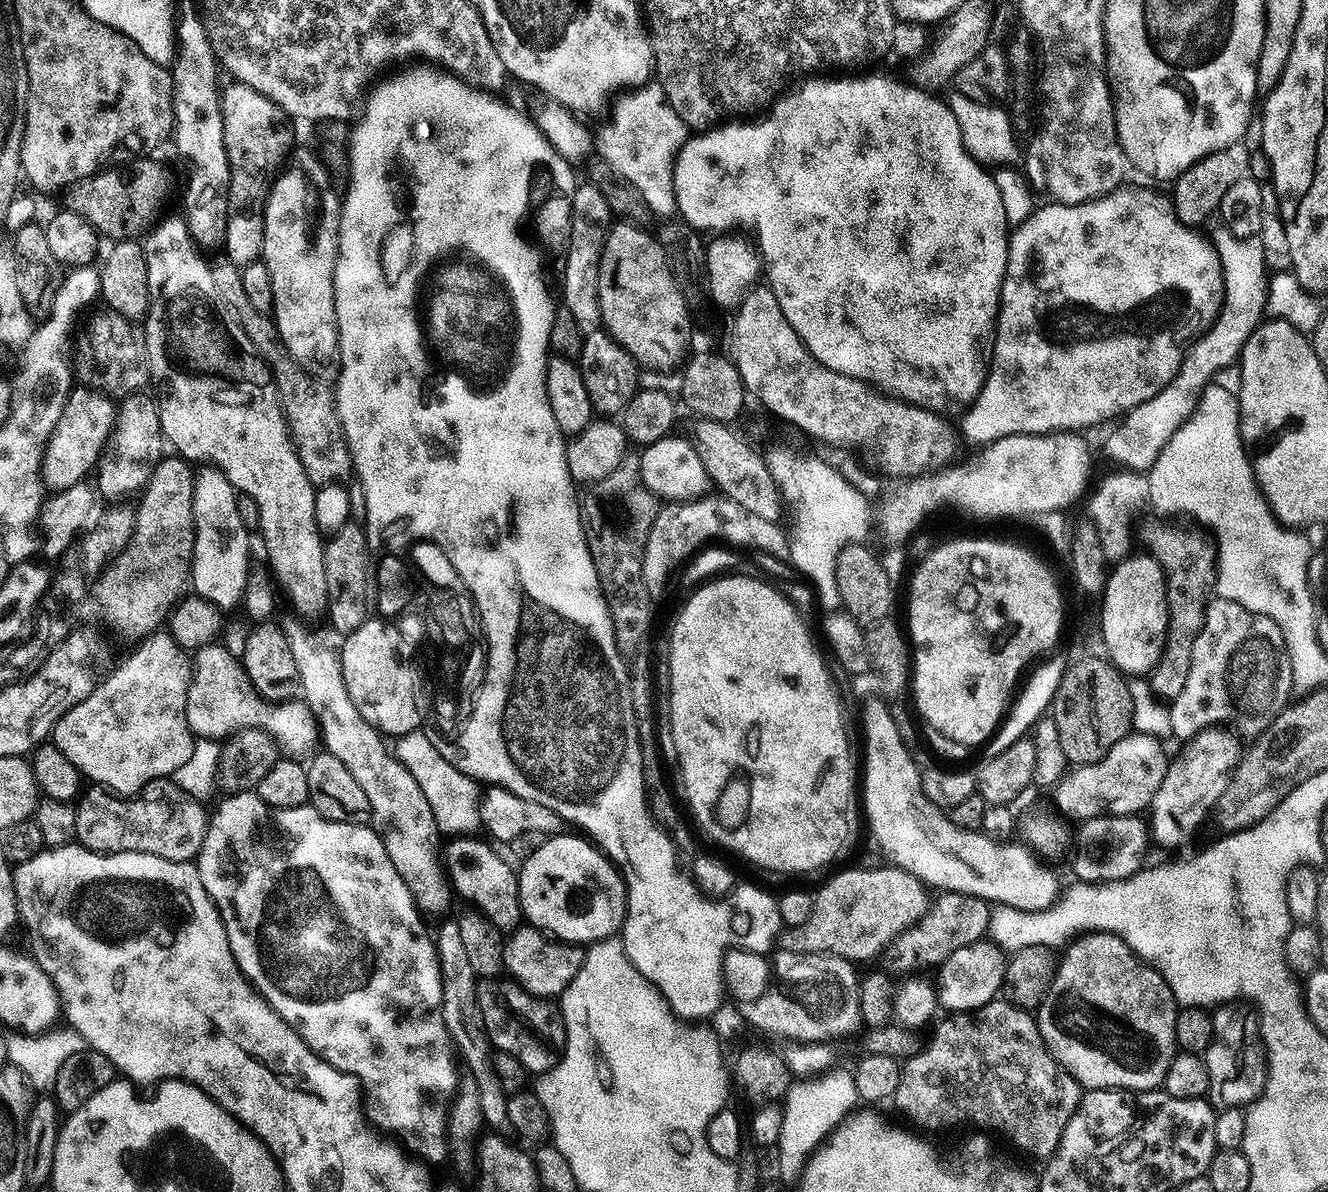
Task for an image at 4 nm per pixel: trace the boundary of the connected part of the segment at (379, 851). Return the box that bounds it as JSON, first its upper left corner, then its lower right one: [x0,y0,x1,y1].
[194,790,458,1165]

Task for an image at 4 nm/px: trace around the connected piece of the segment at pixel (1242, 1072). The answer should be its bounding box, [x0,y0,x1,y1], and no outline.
[1202,1002,1268,1110]

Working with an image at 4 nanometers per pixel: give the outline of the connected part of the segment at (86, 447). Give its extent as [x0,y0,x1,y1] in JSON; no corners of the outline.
[40,386,116,493]

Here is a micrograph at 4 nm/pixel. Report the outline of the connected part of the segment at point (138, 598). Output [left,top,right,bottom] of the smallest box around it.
[92,454,196,642]

